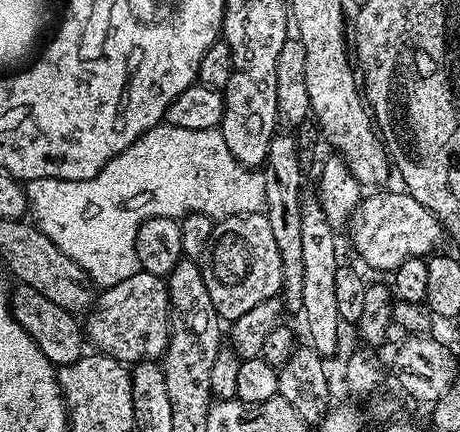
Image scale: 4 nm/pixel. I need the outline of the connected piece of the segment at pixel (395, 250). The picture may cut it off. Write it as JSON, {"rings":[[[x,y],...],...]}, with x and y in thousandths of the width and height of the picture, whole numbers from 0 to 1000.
{"rings":[[[839,442],[807,444],[813,447],[807,456],[789,454],[757,509],[761,558],[787,593],[789,609],[813,623],[854,627],[898,595],[933,597],[954,574],[950,567],[961,549],[965,558],[961,519],[939,500],[930,479],[922,479],[922,470],[904,470],[891,447],[830,444]]]}

